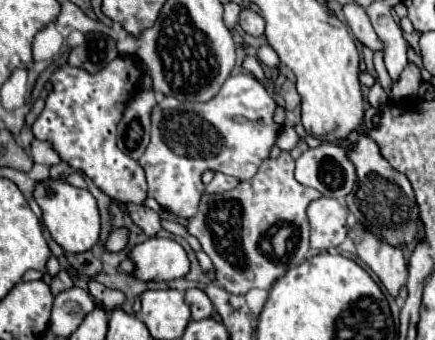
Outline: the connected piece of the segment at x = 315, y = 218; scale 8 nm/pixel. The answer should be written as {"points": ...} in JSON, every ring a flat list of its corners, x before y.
{"points":[[330,197,316,199,308,207,310,219,310,245,314,249,332,249,346,239,348,209]]}

